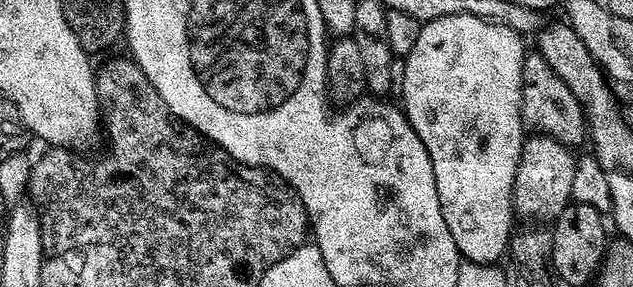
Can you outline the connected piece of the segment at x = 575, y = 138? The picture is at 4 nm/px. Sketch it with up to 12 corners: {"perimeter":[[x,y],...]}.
{"perimeter":[[537,52],[523,59],[521,117],[535,134],[578,147],[583,105]]}

